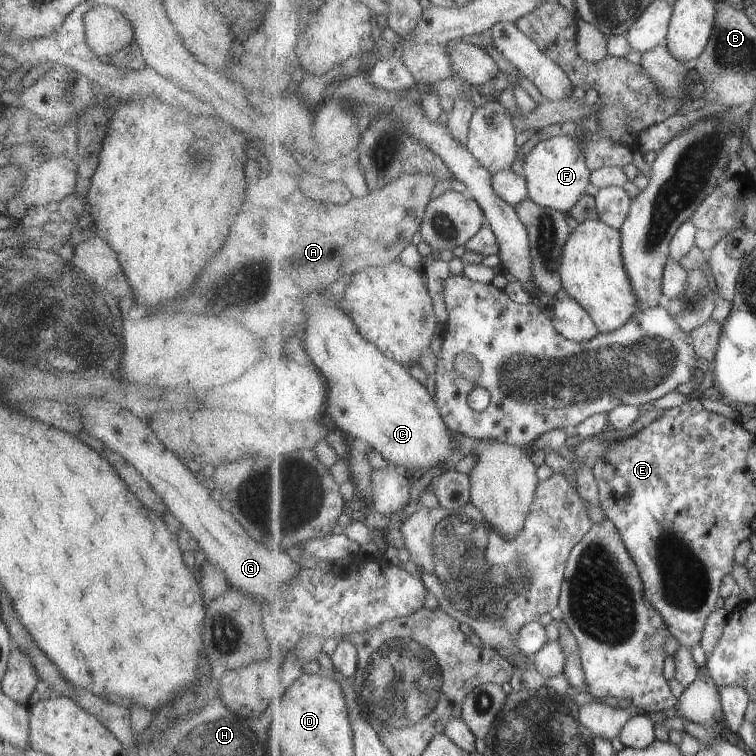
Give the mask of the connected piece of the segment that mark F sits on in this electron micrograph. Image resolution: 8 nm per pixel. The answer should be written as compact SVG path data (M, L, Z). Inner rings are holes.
M569 136L549 137L532 148L522 165L522 175L529 184L530 200L540 206L567 213L585 195L591 171L579 140Z

